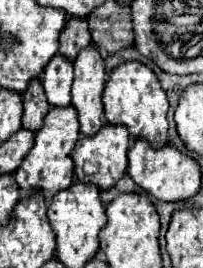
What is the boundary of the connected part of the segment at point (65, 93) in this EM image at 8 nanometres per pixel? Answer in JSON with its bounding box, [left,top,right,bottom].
[43,54,73,106]

